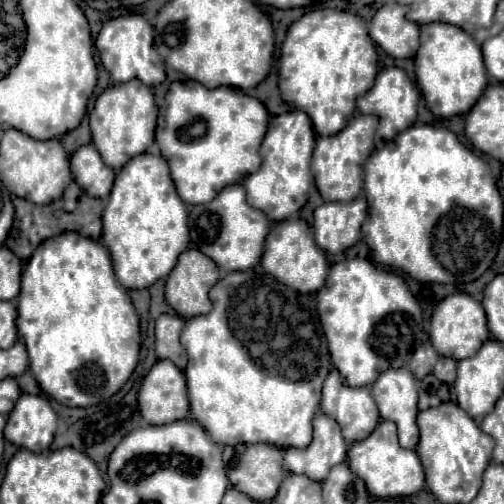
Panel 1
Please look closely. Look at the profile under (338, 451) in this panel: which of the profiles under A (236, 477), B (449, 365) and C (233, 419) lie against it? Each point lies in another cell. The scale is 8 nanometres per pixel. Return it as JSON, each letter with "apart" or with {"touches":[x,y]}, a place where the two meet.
{"A":{"touches":[282,461]},"B":"apart","C":{"touches":[310,441]}}

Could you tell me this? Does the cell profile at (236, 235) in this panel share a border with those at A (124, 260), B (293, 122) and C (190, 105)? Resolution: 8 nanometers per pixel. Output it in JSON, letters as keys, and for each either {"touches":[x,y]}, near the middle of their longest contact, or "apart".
{"A":{"touches":[188,226]},"B":{"touches":[253,206]},"C":{"touches":[215,195]}}

